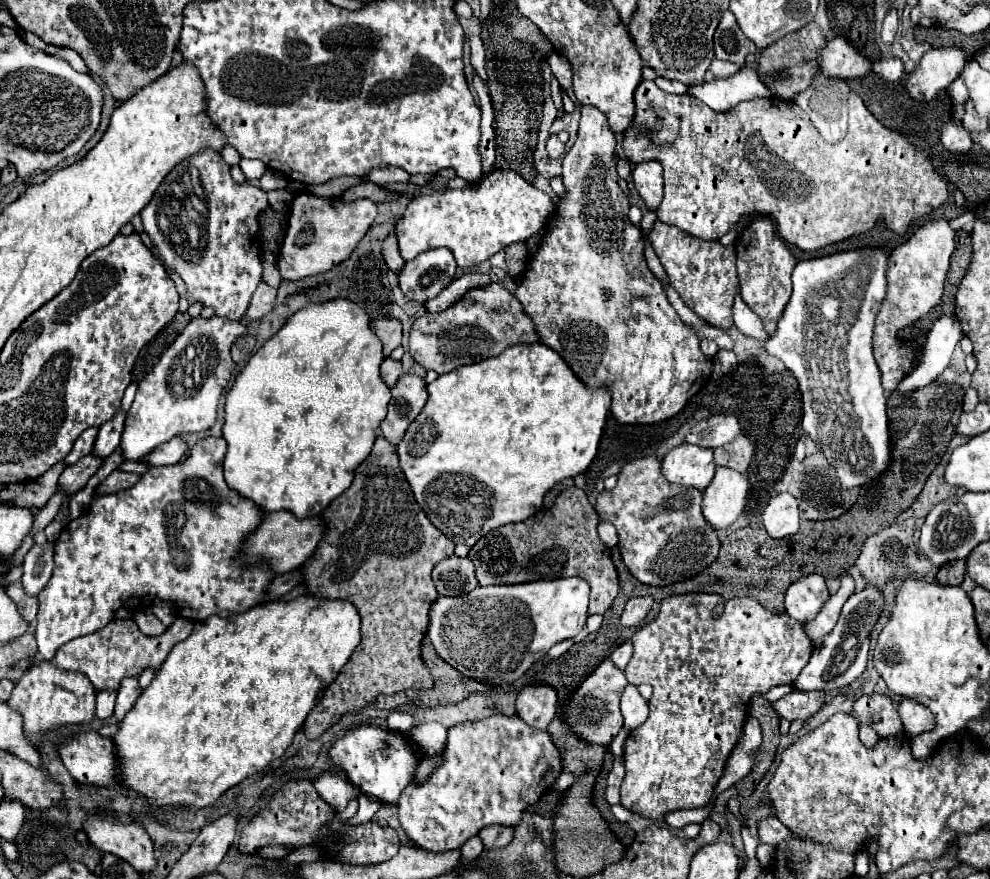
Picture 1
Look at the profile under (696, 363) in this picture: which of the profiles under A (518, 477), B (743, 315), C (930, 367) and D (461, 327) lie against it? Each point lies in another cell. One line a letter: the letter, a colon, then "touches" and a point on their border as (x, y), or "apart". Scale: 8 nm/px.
A: touches (578, 377)
B: apart
C: apart
D: touches (529, 317)

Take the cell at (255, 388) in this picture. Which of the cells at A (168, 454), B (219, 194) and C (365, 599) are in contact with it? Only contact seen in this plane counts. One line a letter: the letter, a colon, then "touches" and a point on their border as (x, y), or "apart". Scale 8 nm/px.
A: apart
B: apart
C: touches (353, 476)

